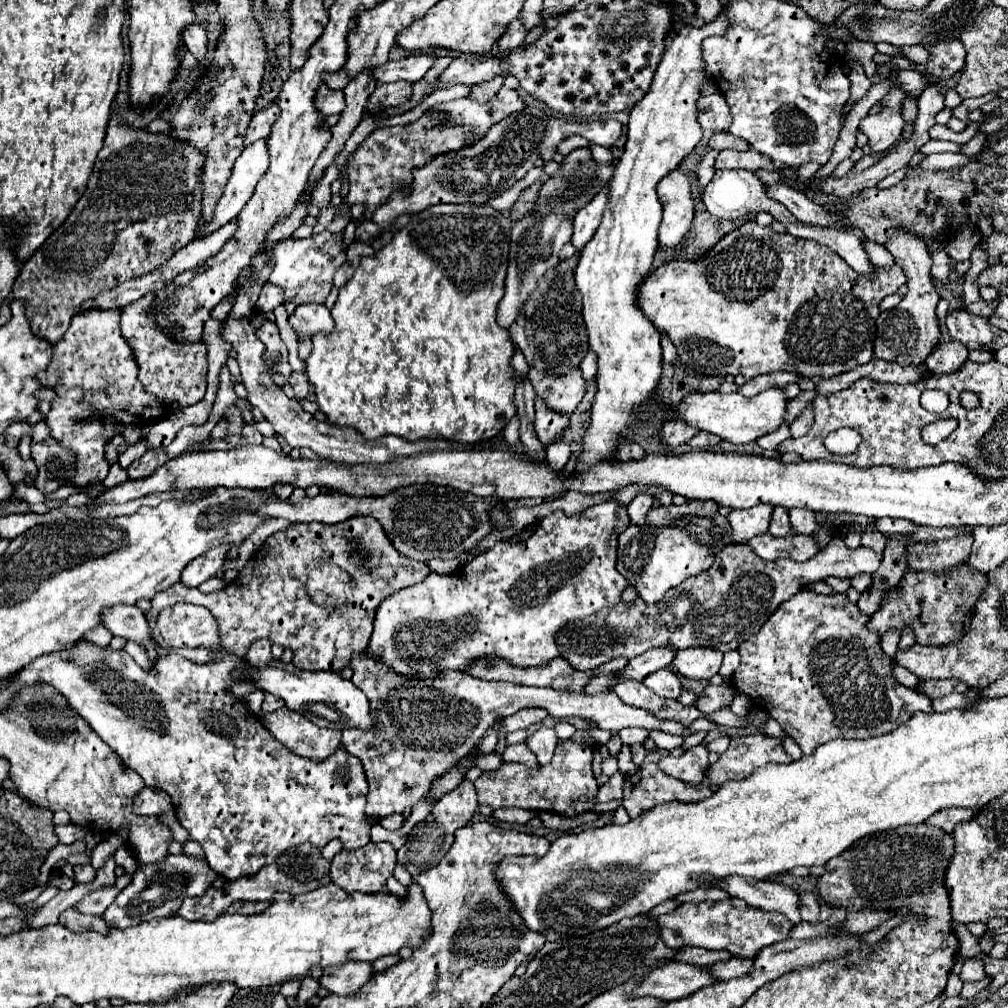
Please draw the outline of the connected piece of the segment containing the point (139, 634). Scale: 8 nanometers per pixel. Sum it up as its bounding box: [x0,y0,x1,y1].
[103,604,157,663]

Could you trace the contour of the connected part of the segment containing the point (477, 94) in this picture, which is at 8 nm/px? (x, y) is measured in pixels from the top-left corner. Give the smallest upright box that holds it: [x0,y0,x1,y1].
[469,76,505,102]

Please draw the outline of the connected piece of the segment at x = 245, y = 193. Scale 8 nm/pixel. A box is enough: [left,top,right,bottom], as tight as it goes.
[195,140,269,238]

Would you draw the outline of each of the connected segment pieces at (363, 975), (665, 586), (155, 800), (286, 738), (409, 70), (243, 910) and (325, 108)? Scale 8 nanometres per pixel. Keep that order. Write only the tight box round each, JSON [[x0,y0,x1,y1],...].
[[319,962,373,996],[617,502,731,604],[135,788,171,814],[261,708,341,762],[373,56,435,84],[239,902,269,914],[315,84,345,116]]

